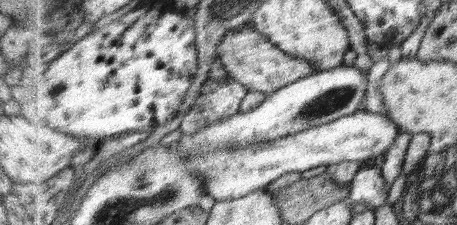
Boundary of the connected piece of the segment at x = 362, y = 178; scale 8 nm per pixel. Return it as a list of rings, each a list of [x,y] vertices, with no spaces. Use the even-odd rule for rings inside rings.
[[[364,166],[354,178],[352,183],[352,198],[357,203],[366,203],[368,208],[379,209],[381,206],[385,206],[389,203],[389,187],[387,179],[384,175],[384,169],[382,167],[369,167]]]

